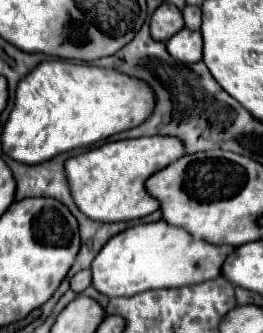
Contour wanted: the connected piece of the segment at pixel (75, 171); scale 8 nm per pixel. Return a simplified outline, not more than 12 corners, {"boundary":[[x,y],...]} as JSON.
{"boundary":[[180,139],[104,143],[64,169],[92,221],[158,209],[150,175],[182,155]]}

